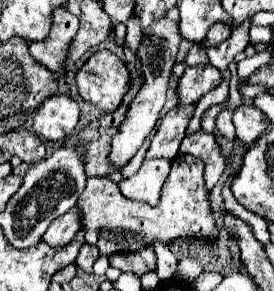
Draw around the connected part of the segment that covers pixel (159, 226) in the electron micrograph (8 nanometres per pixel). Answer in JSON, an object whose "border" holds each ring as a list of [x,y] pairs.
{"border":[[[178,155],[172,161],[172,169],[162,187],[160,201],[154,207],[150,207],[148,203],[126,199],[120,193],[118,185],[112,183],[108,177],[88,177],[86,189],[78,199],[78,207],[84,213],[82,227],[86,229],[86,241],[90,245],[98,245],[100,255],[104,257],[110,257],[116,253],[128,253],[128,251],[134,253],[134,251],[140,251],[142,247],[152,247],[154,241],[160,241],[164,245],[172,245],[176,239],[202,239],[210,245],[216,245],[218,241],[218,227],[210,209],[210,191],[206,189],[206,183],[204,183],[204,163],[194,155]]]}

